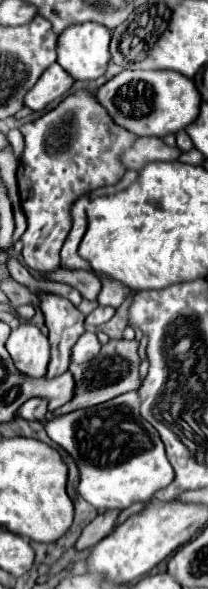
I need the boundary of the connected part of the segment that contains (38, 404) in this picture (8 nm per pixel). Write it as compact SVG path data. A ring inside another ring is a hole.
M32 397L32 399L28 399L28 401L20 407L18 415L24 417L24 419L30 419L30 421L32 421L32 419L42 421L44 415L46 415L46 411L48 411L48 401L46 401L44 397Z

